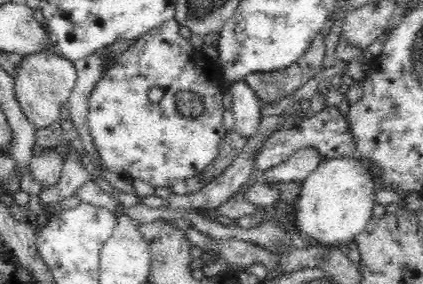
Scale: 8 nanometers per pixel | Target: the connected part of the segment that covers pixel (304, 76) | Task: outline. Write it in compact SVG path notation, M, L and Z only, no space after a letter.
M325 32L317 35L311 47L299 57L298 62L284 70L253 73L244 77L261 104L266 105L273 101L276 103L283 97L291 95L321 71L326 51L325 38Z

